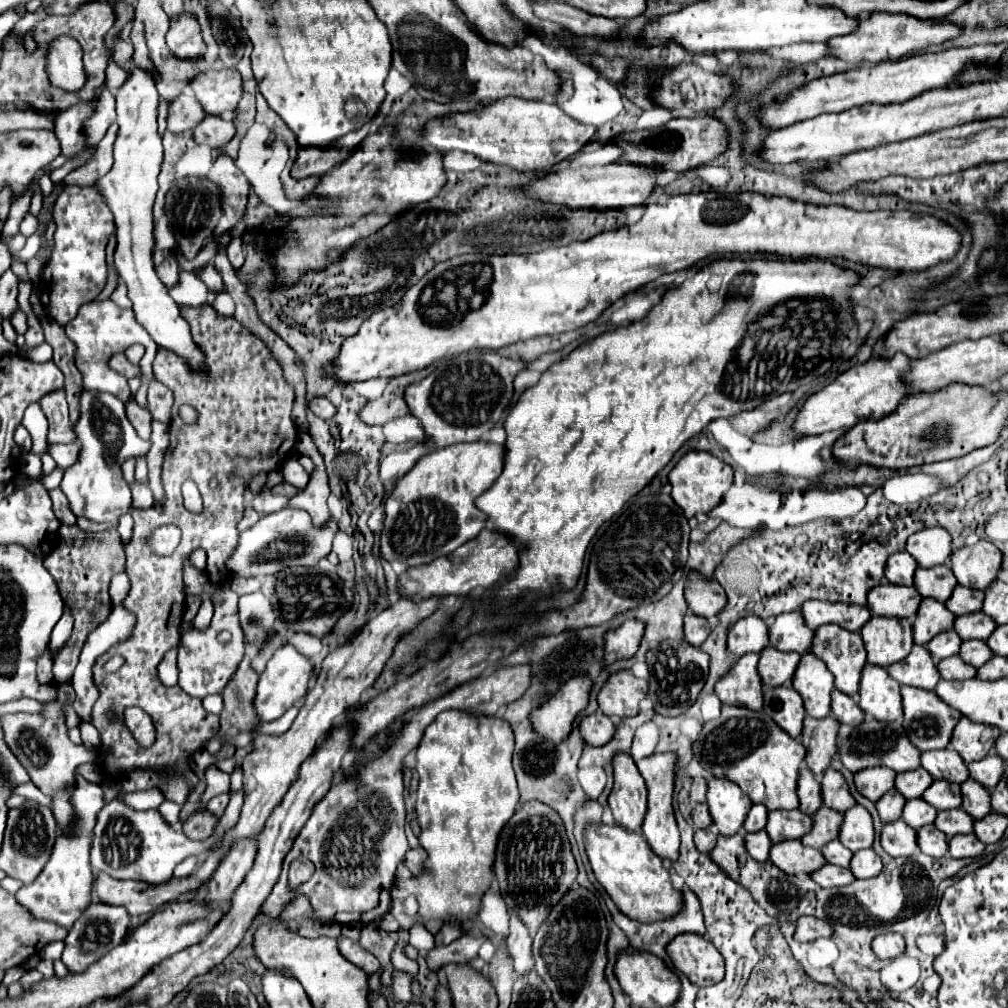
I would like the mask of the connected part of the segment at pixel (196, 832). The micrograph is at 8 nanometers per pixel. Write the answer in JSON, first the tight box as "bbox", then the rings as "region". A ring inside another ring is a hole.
{"bbox":[183,812,219,840],"region":[[[201,812],[201,814],[191,814],[189,820],[183,826],[183,832],[187,838],[193,840],[207,840],[213,834],[213,828],[217,826],[219,818],[213,816],[211,812]]]}

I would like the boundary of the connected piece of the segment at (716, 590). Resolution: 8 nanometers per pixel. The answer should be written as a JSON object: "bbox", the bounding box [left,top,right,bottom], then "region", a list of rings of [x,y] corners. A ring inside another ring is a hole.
{"bbox":[685,570,727,618],"region":[[[691,570],[687,580],[685,600],[689,610],[703,618],[713,618],[727,602],[725,590],[719,586],[719,582],[715,582],[715,578],[705,578],[697,570]]]}

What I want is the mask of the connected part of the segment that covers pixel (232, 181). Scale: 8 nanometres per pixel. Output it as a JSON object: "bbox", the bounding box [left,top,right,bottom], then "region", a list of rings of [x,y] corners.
{"bbox":[207,154,249,236],"region":[[[221,154],[213,168],[207,172],[207,178],[211,182],[219,184],[219,194],[221,194],[221,208],[223,208],[223,218],[219,220],[213,236],[221,236],[229,232],[245,214],[245,204],[247,204],[247,194],[249,194],[249,182],[245,174],[235,166],[233,158],[227,154]]]}

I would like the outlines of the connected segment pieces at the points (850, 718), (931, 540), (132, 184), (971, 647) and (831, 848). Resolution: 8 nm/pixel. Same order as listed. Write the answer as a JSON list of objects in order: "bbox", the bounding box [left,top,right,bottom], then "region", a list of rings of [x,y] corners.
[{"bbox":[831,690,865,726],"region":[[[833,690],[831,694],[831,712],[841,724],[849,724],[849,726],[857,726],[859,722],[863,722],[863,716],[865,716],[857,700],[839,690]]]},{"bbox":[905,528,951,568],"region":[[[925,528],[907,538],[905,548],[921,568],[943,564],[951,554],[951,536],[945,528]]]},{"bbox":[93,68,203,366],"region":[[[133,68],[131,76],[117,90],[117,140],[113,148],[113,168],[101,176],[93,186],[101,192],[107,206],[113,212],[117,224],[117,248],[115,248],[115,266],[121,274],[121,280],[129,288],[129,298],[133,302],[133,312],[137,322],[149,332],[151,338],[161,348],[167,348],[199,366],[203,354],[191,338],[189,326],[183,320],[179,306],[169,296],[167,286],[157,278],[153,268],[153,200],[157,192],[157,176],[163,162],[161,136],[157,132],[157,104],[159,94],[155,90],[155,80],[149,72]]]},{"bbox":[959,640,993,668],"region":[[[967,640],[967,642],[963,642],[963,646],[959,650],[959,658],[963,658],[963,662],[967,662],[975,668],[983,666],[991,656],[993,656],[993,652],[989,650],[989,646],[983,640]]]},{"bbox":[821,840,853,866],"region":[[[833,840],[831,844],[827,844],[827,846],[821,848],[821,854],[823,854],[823,858],[825,858],[829,864],[835,864],[835,866],[849,866],[853,852],[847,850],[839,840]]]}]

